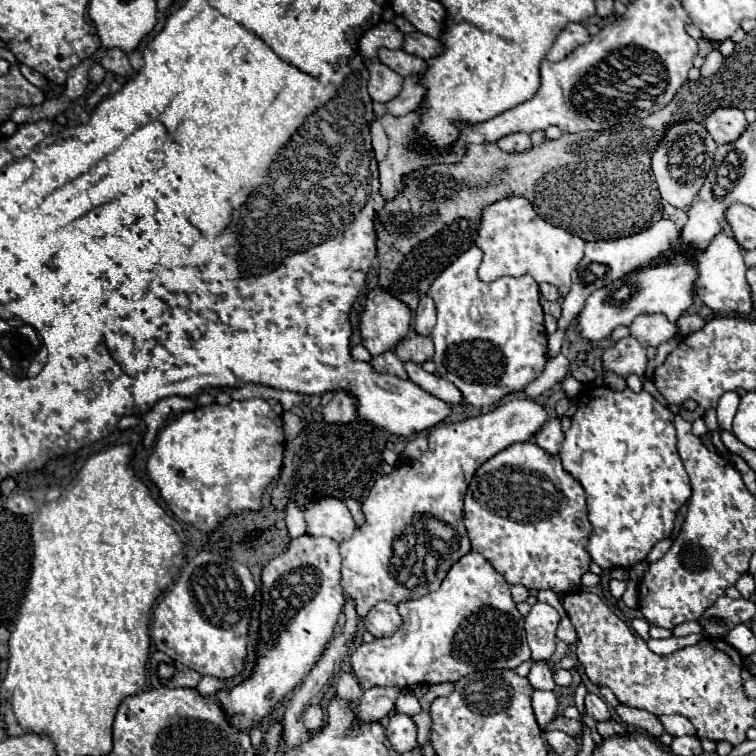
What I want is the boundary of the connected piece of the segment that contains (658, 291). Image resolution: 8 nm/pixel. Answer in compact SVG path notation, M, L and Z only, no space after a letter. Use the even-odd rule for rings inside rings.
M671 257L667 263L641 269L639 273L629 273L623 279L617 279L597 291L593 291L577 315L577 331L587 341L601 341L611 335L611 331L619 325L631 327L633 319L639 315L665 315L671 323L675 323L693 303L693 281L695 281L695 265L687 261L687 257Z

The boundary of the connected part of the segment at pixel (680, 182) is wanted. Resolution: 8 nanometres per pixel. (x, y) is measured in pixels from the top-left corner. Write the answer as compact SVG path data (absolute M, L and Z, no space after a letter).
M681 121L667 127L659 147L651 155L651 169L661 193L661 199L671 203L677 209L687 209L699 195L699 189L713 165L715 141L705 129L703 123L697 121Z

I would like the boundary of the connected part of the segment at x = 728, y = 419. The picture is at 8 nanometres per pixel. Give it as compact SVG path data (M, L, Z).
M725 393L719 403L717 403L717 419L719 419L719 427L721 429L731 429L731 423L733 423L733 417L735 417L735 411L737 411L737 405L739 405L739 395L737 393Z

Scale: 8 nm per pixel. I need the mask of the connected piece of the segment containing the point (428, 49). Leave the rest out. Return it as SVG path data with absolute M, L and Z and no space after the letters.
M415 31L415 33L405 35L403 51L409 55L415 55L415 57L421 57L421 59L429 59L429 57L441 53L441 43L429 35Z

